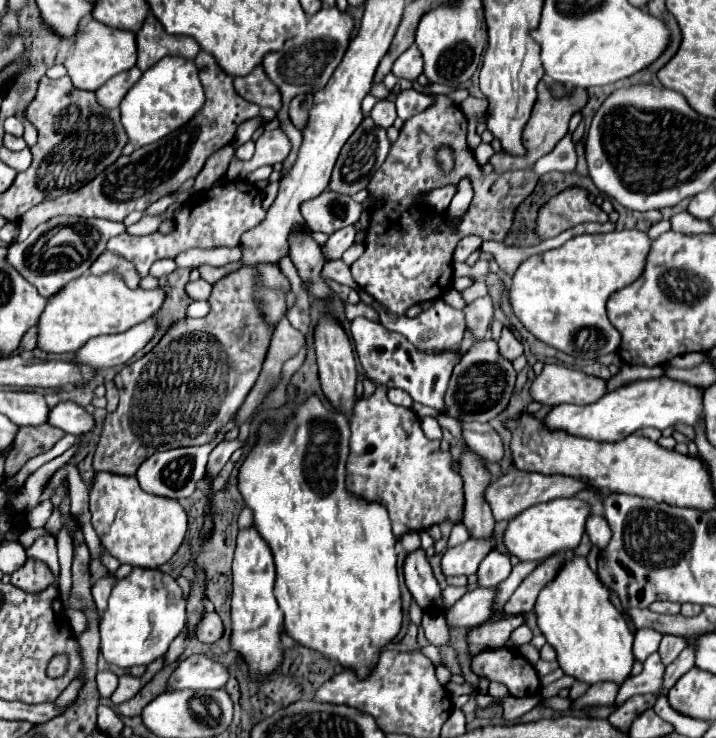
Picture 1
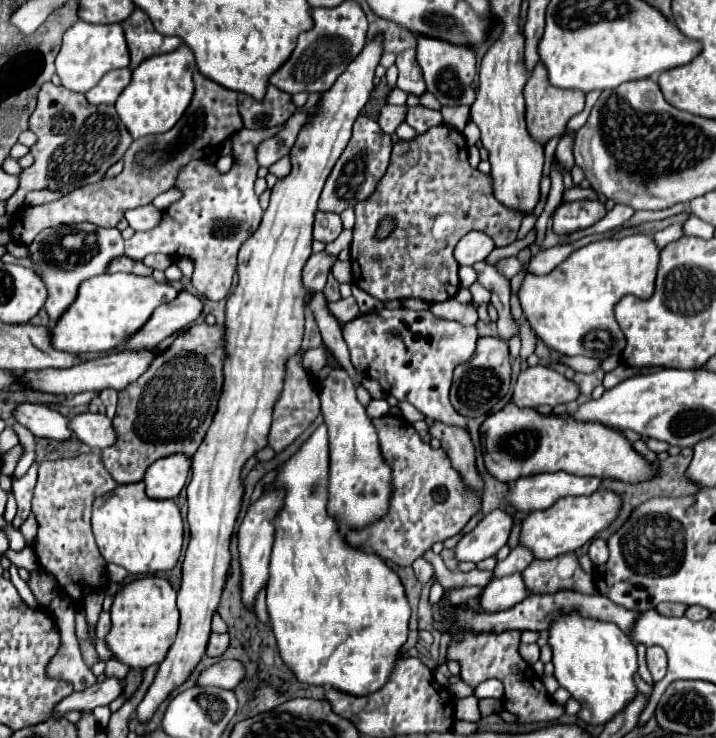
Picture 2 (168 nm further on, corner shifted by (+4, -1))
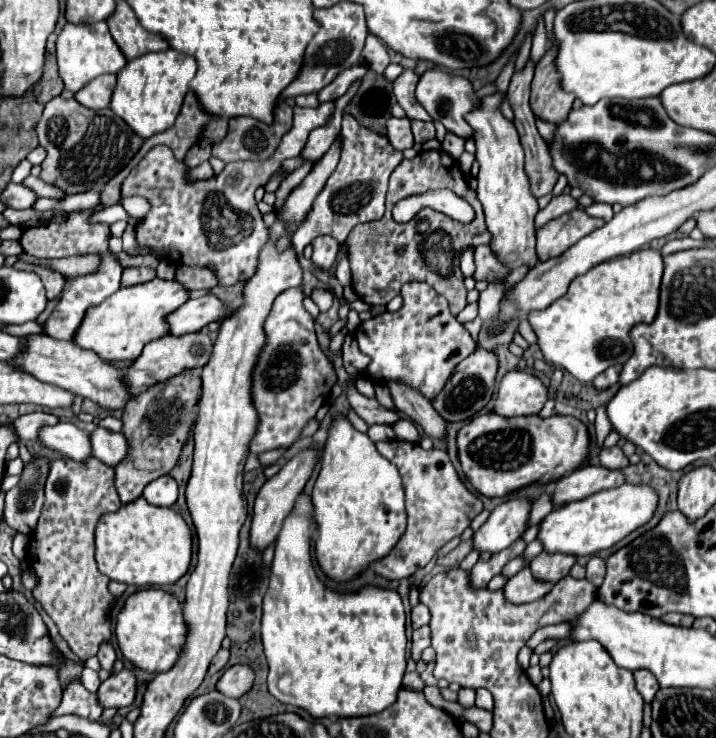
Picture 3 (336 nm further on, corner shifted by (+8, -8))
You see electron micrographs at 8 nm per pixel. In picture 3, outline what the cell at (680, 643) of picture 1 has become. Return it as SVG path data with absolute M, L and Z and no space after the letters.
M636 670L634 672L634 680L636 680L636 688L638 688L638 692L642 694L642 698L646 700L646 702L652 702L652 698L654 698L654 694L658 692L658 684L656 684L656 680L654 680L654 676L652 676L652 672L648 672L648 670Z

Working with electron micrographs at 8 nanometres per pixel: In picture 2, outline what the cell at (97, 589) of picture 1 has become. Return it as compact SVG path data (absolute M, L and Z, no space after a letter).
M100 613L100 619L98 619L98 625L96 625L96 635L100 641L106 641L106 635L110 631L110 613Z

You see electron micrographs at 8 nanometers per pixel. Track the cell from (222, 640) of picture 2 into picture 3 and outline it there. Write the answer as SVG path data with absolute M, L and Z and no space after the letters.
M220 648L220 652L212 658L212 664L210 664L210 668L208 668L208 674L212 676L212 674L216 674L218 670L222 670L224 666L226 666L226 662L228 662L228 650L226 648Z

